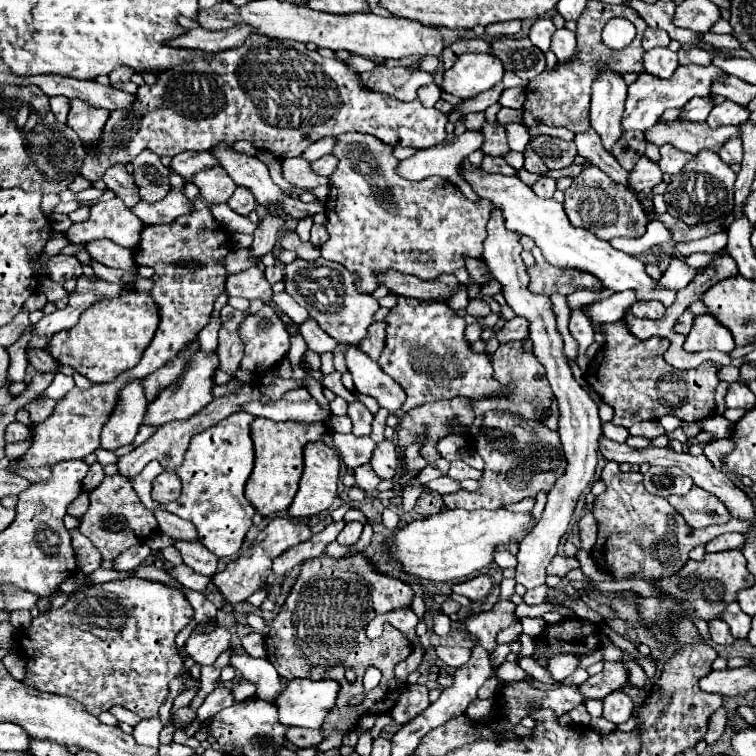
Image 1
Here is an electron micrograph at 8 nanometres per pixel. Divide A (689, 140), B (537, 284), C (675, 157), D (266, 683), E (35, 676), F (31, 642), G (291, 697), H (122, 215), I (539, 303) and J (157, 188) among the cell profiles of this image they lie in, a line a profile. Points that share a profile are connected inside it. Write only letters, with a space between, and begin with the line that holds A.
A
B
C
D
E F
G
H
I
J

